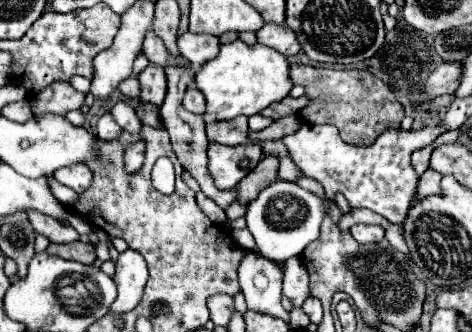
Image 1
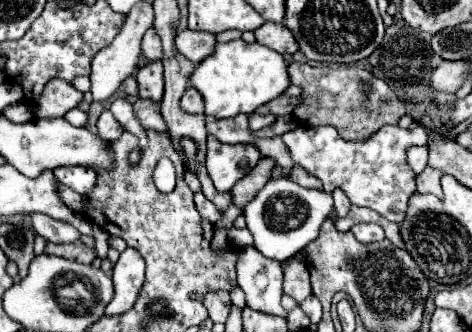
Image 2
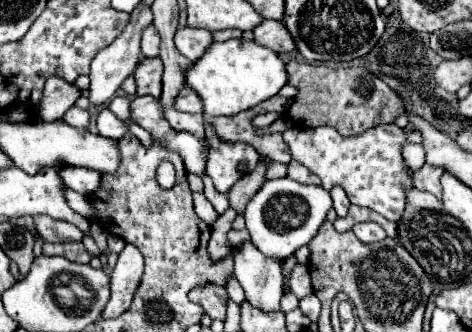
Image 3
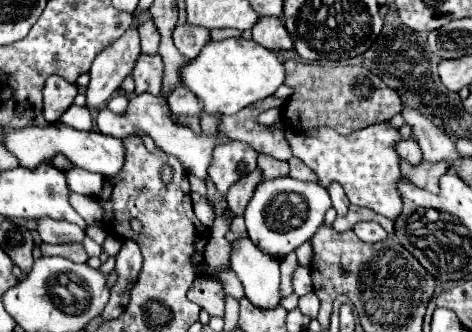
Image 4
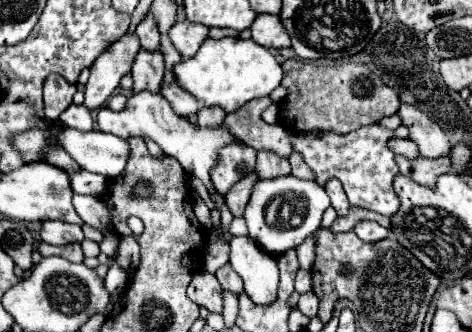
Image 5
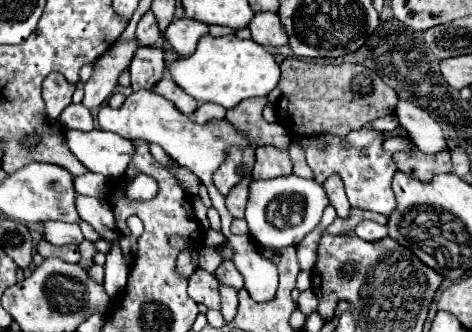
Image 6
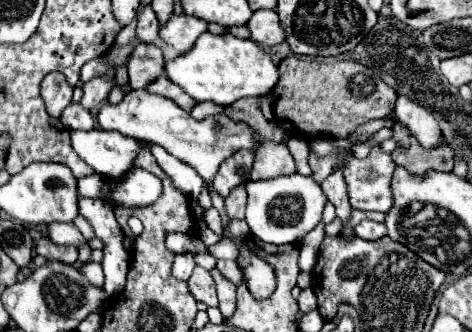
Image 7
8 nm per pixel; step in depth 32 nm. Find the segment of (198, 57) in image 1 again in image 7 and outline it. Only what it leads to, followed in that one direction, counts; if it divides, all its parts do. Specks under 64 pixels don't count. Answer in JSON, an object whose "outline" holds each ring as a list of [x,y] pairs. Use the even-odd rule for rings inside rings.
{"outline":[[[172,14],[168,24],[160,26],[160,38],[170,44],[178,54],[184,54],[192,48],[196,38],[206,32],[206,22],[200,18],[192,18],[188,14]]]}

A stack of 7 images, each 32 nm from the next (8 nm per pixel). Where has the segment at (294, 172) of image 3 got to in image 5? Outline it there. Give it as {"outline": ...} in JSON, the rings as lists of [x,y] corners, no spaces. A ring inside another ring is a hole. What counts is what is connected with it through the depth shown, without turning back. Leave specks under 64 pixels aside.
{"outline":[[[296,150],[290,156],[290,164],[292,164],[292,176],[298,176],[298,178],[304,178],[304,180],[314,180],[314,172],[308,168],[302,154],[298,154]]]}

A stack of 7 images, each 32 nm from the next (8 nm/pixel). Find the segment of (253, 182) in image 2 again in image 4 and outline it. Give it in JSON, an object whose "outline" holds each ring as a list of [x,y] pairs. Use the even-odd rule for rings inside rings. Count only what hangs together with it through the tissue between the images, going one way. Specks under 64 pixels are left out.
{"outline":[[[256,168],[254,172],[250,172],[248,176],[240,178],[226,194],[226,202],[228,202],[228,210],[234,214],[234,216],[242,216],[244,214],[244,208],[248,204],[248,200],[252,198],[252,192],[256,188],[256,184],[262,182],[262,176],[260,176],[260,170]]]}

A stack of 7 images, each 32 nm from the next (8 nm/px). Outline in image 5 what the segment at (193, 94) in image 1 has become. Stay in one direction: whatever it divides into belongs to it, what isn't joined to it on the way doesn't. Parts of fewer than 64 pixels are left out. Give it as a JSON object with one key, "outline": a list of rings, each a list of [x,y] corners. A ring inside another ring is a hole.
{"outline":[[[164,80],[162,86],[160,86],[160,94],[172,104],[174,112],[178,112],[182,116],[194,116],[200,110],[200,106],[202,106],[192,94],[182,90],[176,82],[168,84],[168,80]]]}

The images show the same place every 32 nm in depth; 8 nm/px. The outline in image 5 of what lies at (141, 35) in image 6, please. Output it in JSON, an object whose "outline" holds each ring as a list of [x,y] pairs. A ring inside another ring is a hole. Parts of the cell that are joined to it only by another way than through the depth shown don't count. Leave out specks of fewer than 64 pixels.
{"outline":[[[148,14],[136,28],[136,36],[140,38],[140,44],[144,50],[156,50],[160,46],[160,32],[156,28],[156,20],[152,14]]]}

